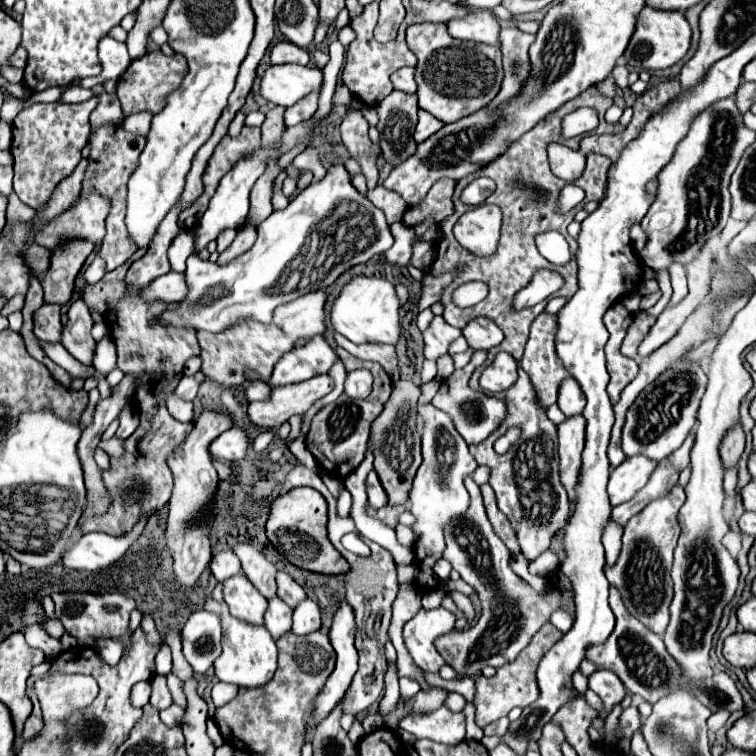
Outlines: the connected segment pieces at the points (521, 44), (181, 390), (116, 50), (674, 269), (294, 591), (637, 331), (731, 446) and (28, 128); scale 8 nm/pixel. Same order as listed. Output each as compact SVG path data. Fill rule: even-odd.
M505 27L501 31L501 51L503 51L503 83L497 97L487 105L487 109L493 109L493 105L501 105L501 101L509 101L509 97L517 97L517 91L521 91L521 85L525 83L525 77L529 77L529 47L535 41L535 35L523 33L517 27Z
M183 375L183 379L179 381L179 385L177 385L177 395L181 397L181 399L185 399L185 401L193 401L195 399L195 395L197 395L197 389L199 389L199 383L195 381L195 377L187 377L187 375Z
M103 37L98 44L99 61L101 61L101 75L96 78L86 78L79 82L79 86L91 89L97 84L103 83L103 81L109 81L109 79L119 79L125 69L129 67L131 63L131 57L127 53L127 47L125 43L119 43L115 41L113 37Z
M671 263L669 267L671 273L671 285L673 285L673 297L671 297L671 305L679 303L685 295L687 295L687 277L685 277L685 267Z
M279 571L279 573L277 573L277 587L279 587L277 595L279 595L289 607L293 607L293 609L307 597L305 591L303 591L303 587L297 585L297 583L293 581L293 577L287 575L285 571Z
M645 311L635 313L635 319L633 319L633 323L631 323L629 331L627 331L627 337L625 337L623 345L621 345L621 353L625 357L631 357L631 359L637 357L637 347L647 337L647 333L655 325L655 321L657 321L657 317L645 313Z
M735 425L723 439L721 443L721 459L725 467L737 467L739 457L745 449L745 433L741 429L741 425Z
M89 99L83 103L33 103L25 107L13 119L13 141L11 153L15 157L15 179L13 189L19 199L41 211L55 187L73 173L73 169L81 161L81 151L89 139L89 113L95 109L97 99Z

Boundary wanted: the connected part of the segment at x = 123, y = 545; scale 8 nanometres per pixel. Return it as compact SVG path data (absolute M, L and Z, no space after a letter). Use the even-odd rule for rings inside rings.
M87 533L63 553L63 565L69 569L101 571L117 563L137 537L113 537L107 533Z

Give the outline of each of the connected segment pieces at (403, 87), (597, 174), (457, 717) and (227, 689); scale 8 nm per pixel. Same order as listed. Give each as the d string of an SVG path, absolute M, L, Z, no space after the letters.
M403 67L399 71L395 71L391 75L391 81L395 85L395 89L403 91L403 93L415 93L417 91L417 83L415 83L415 69L413 67Z
M587 155L587 167L583 177L579 177L579 185L585 189L585 197L603 197L609 165L611 161L603 155Z
M441 707L427 715L409 715L401 721L401 727L413 733L417 739L431 739L443 745L457 745L465 741L465 715L453 713Z
M217 681L217 683L213 685L213 691L211 691L213 705L215 705L215 707L221 707L221 705L229 703L229 701L231 701L231 699L237 695L237 691L239 691L239 687L237 687L237 685Z

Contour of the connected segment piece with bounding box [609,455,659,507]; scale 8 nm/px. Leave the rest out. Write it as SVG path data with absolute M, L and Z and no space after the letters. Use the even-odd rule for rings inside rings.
M633 455L633 457L627 457L617 469L613 469L611 477L609 477L611 505L615 507L615 505L621 505L621 503L633 499L635 493L645 487L645 483L649 481L649 477L657 465L659 463L653 463L649 457Z

